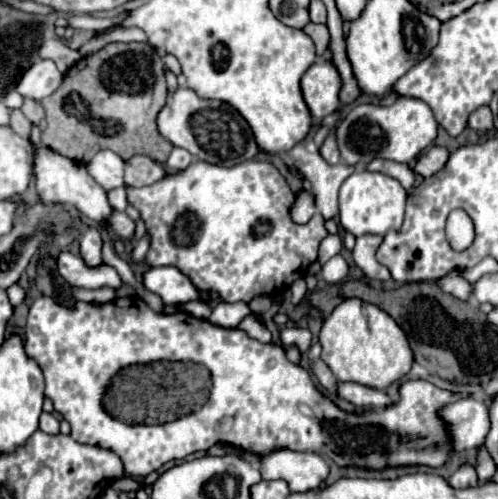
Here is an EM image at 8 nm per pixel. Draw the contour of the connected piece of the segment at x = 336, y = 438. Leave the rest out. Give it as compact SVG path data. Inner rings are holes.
M39 296L27 314L25 352L39 364L41 372L45 374L45 396L51 398L55 410L71 424L71 436L81 444L109 448L111 452L119 454L125 466L125 474L131 478L145 478L153 470L159 470L165 462L207 450L217 442L253 452L257 456L265 456L281 448L297 452L319 452L339 466L365 466L375 470L401 464L441 466L449 458L447 426L437 416L437 408L457 400L457 394L445 392L425 380L409 380L401 386L401 400L397 400L391 408L349 414L337 408L315 388L307 370L291 364L285 358L283 346L261 344L239 328L227 330L211 324L209 320L191 318L183 310L175 314L157 314L139 296L115 298L101 306L87 302L63 306L49 296ZM159 358L167 358L171 362L189 360L207 366L213 378L213 392L207 400L207 406L203 406L201 412L189 414L187 418L179 418L163 426L131 426L115 418L107 418L107 414L103 414L101 400L103 390L107 390L107 382L111 382L115 372L129 364L147 364Z

